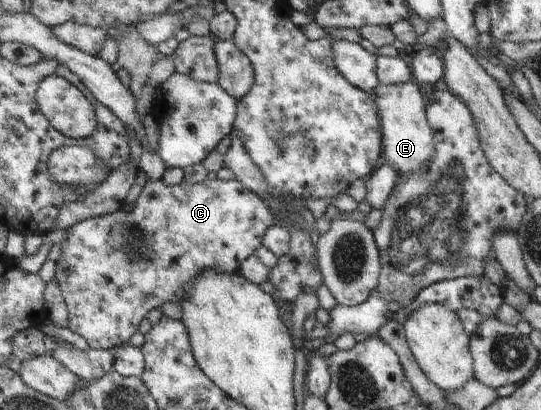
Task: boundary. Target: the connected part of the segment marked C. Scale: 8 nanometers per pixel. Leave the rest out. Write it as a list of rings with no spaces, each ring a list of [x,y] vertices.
[[[147,180],[137,201],[133,203],[131,212],[118,211],[101,217],[94,217],[70,227],[67,230],[67,239],[61,243],[61,258],[55,261],[55,277],[62,289],[64,299],[69,310],[68,328],[73,333],[83,336],[94,350],[111,350],[129,343],[129,339],[139,331],[139,321],[147,317],[149,311],[155,309],[155,295],[161,297],[163,301],[178,302],[184,298],[184,293],[191,290],[191,285],[200,278],[207,270],[217,270],[226,274],[234,274],[239,271],[241,264],[249,259],[253,253],[257,253],[259,245],[262,245],[263,237],[268,233],[268,229],[277,223],[276,215],[270,210],[264,199],[245,187],[241,180],[207,180],[195,185],[183,182],[174,186],[165,185],[161,180]]]

